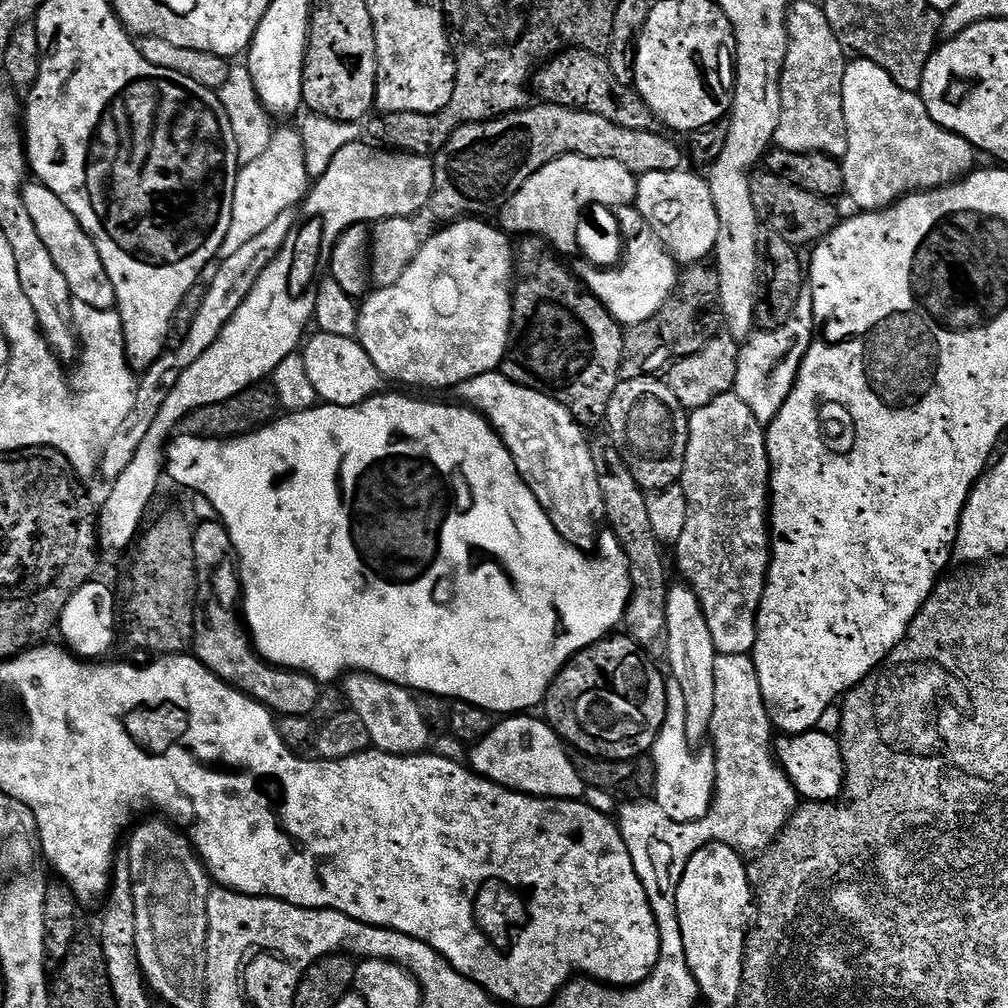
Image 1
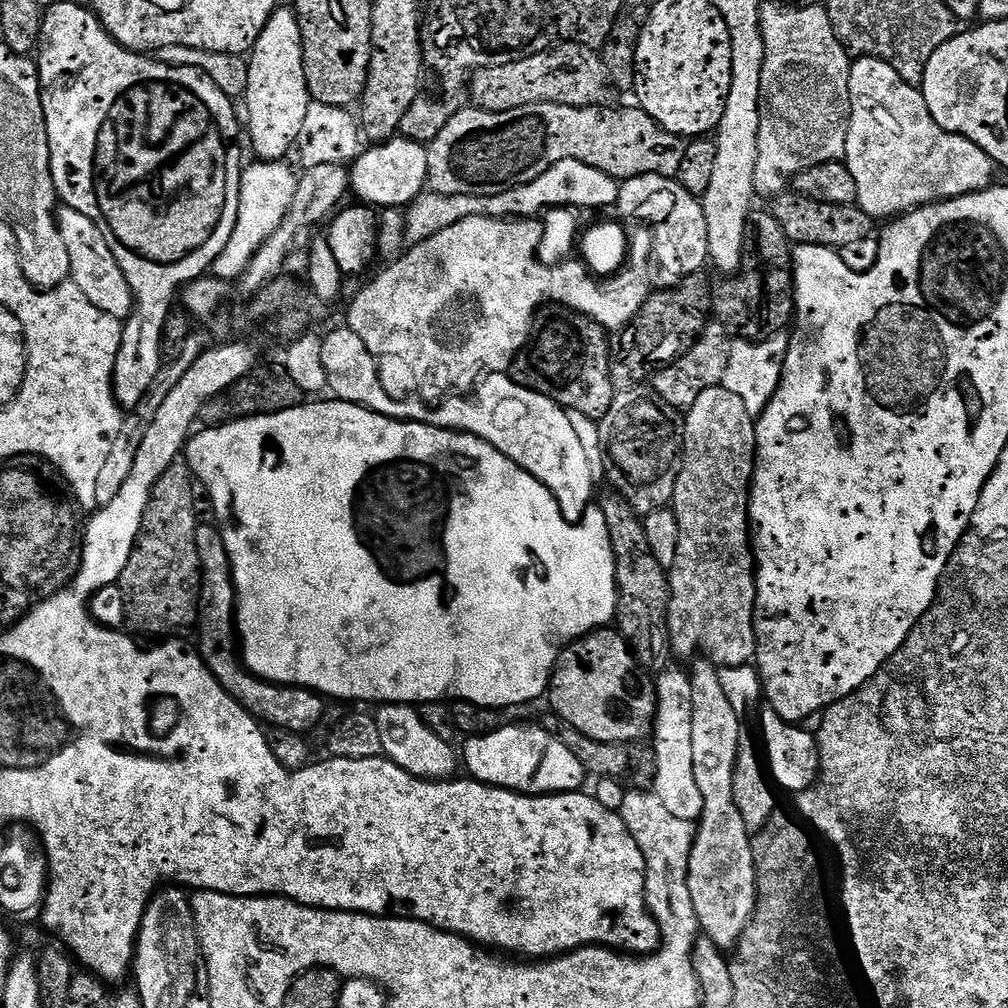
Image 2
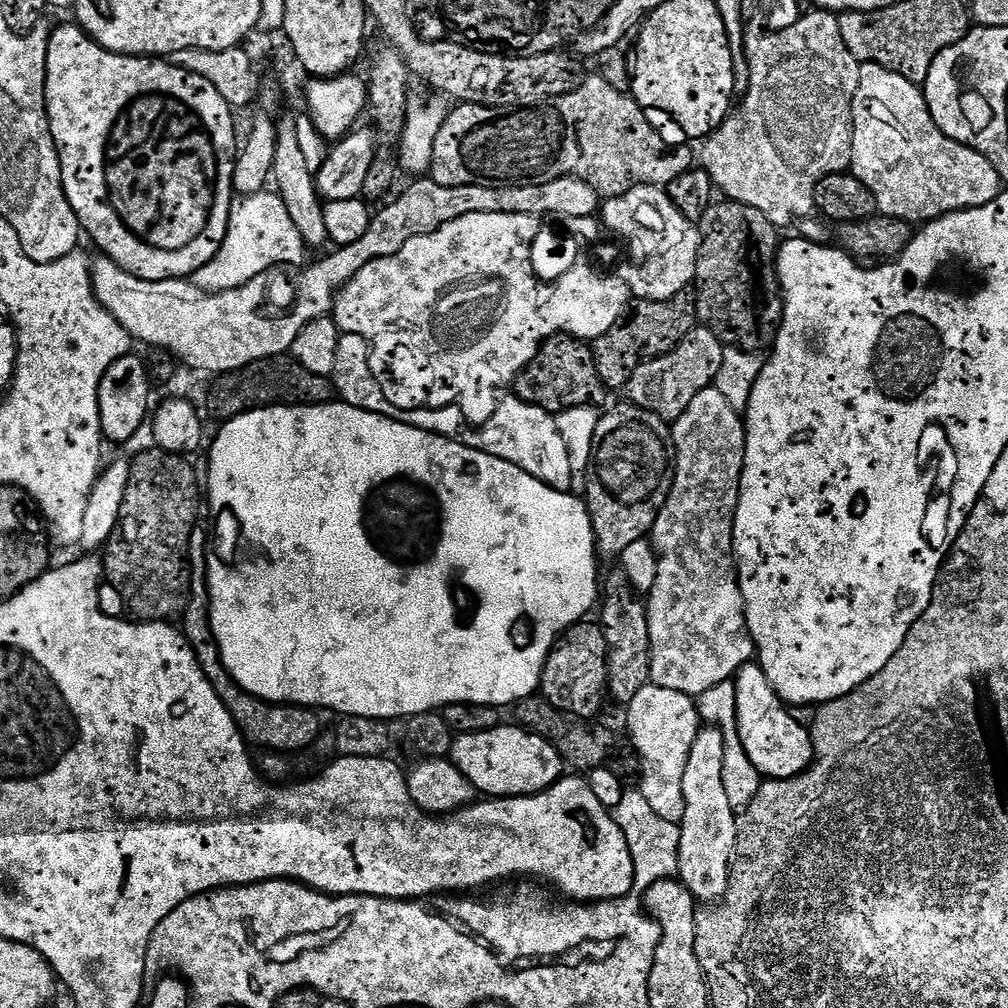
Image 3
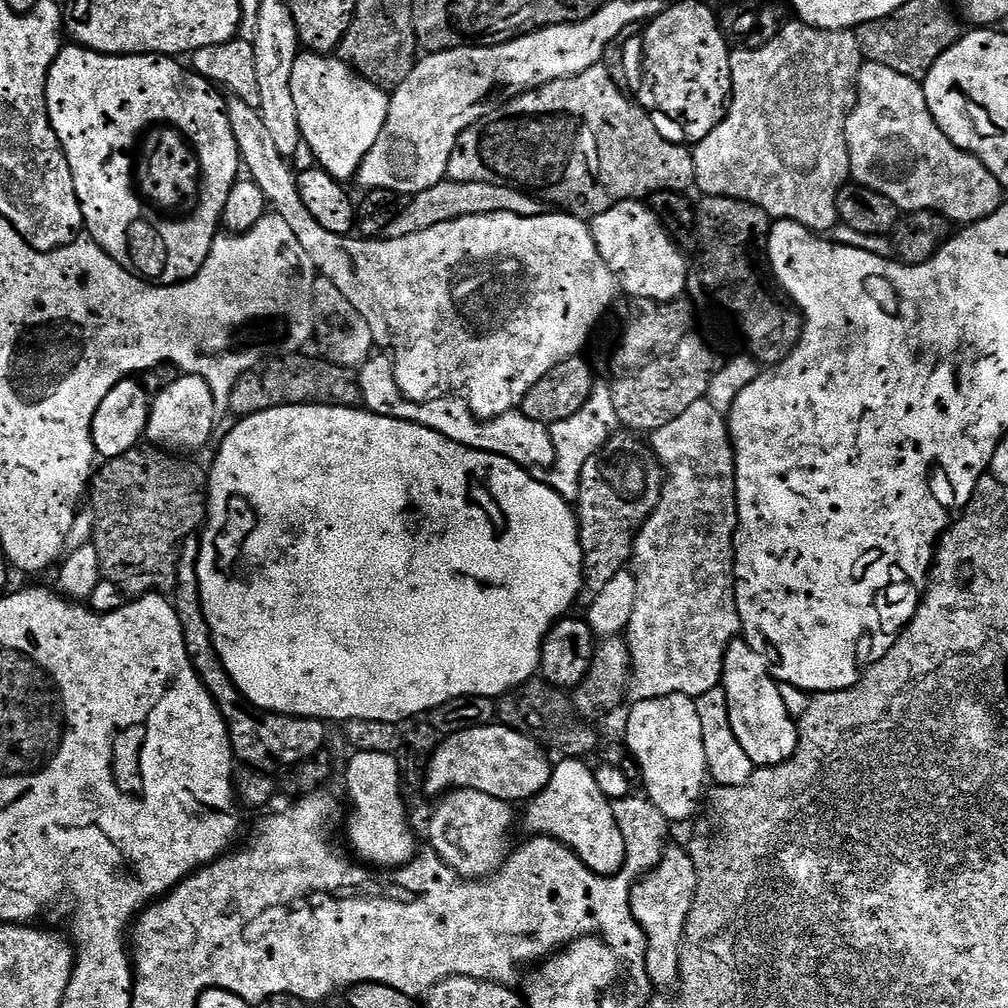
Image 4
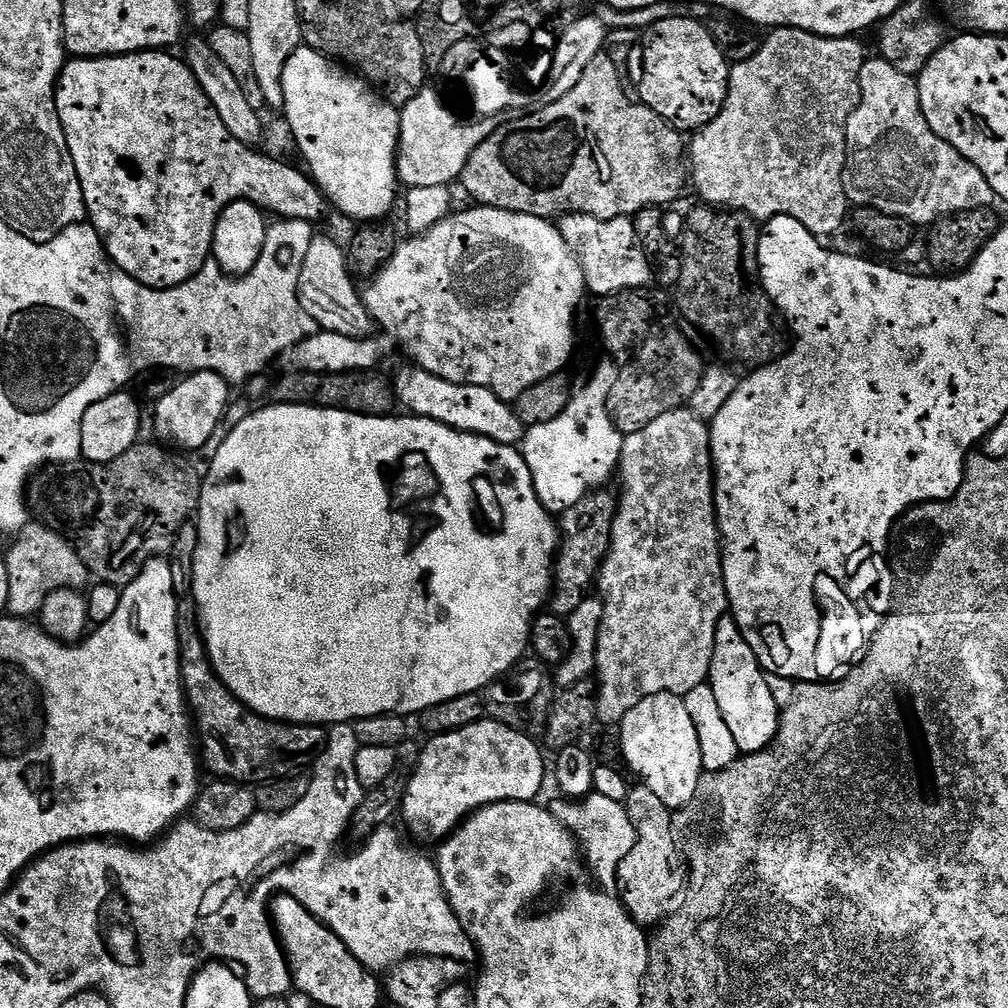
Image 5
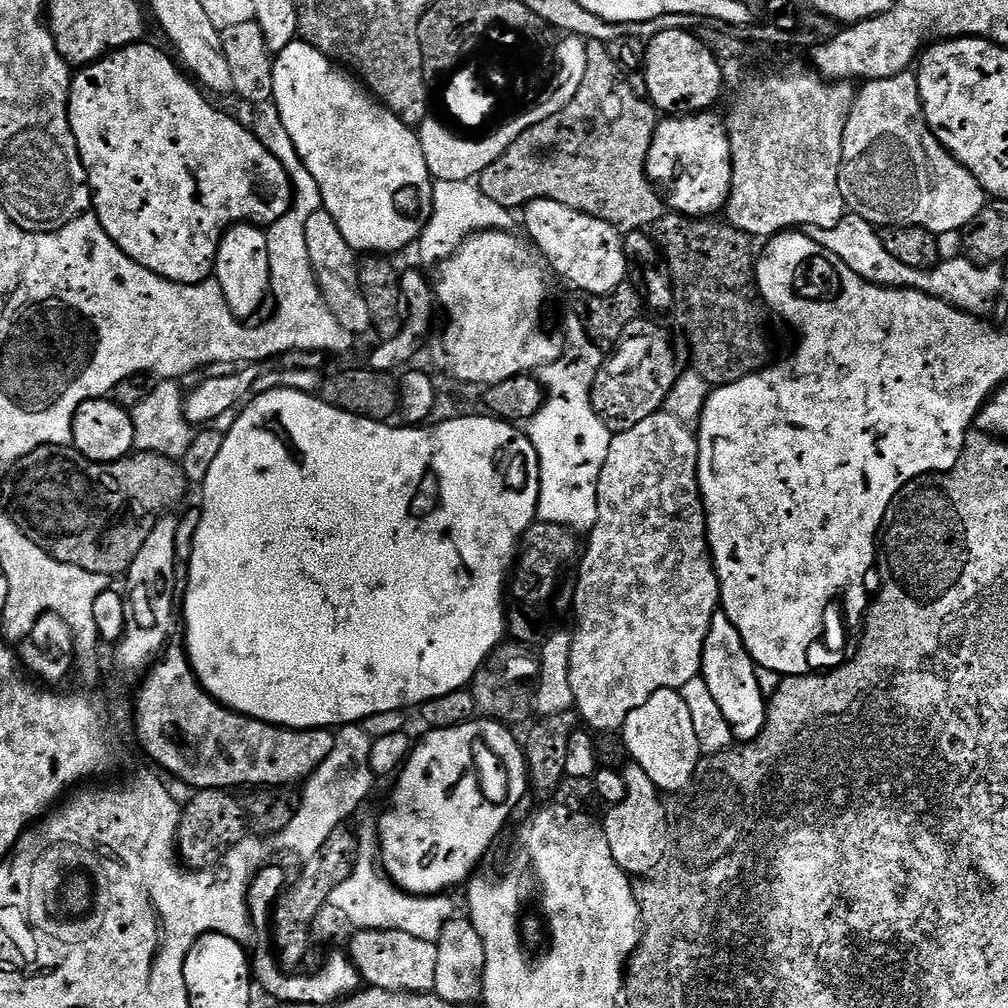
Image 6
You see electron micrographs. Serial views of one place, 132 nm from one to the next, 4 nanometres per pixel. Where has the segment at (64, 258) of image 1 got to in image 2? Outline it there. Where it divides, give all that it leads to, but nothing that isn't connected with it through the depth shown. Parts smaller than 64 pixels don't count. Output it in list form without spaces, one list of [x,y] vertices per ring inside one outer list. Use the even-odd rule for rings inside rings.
[[[67,206],[57,211],[56,224],[60,227],[62,242],[66,242],[66,251],[70,253],[71,283],[79,286],[82,294],[86,294],[86,298],[90,298],[90,302],[98,306],[98,310],[121,322],[127,320],[132,315],[134,297],[126,282],[126,274],[122,274],[102,230],[98,230],[98,226],[94,226],[94,222],[86,218],[86,214]]]

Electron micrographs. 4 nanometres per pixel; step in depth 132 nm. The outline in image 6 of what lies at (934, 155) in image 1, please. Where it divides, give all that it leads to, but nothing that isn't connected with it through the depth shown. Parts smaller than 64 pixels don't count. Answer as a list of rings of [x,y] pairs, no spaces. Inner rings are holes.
[[[911,71],[894,78],[867,81],[857,91],[846,122],[838,186],[844,207],[851,215],[882,228],[925,228],[937,234],[960,232],[986,203],[984,187],[944,147],[930,130],[920,101],[920,87]]]

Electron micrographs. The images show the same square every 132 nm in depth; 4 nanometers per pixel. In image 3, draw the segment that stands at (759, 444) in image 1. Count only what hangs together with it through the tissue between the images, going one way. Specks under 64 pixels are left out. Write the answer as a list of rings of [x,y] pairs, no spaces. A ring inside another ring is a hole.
[[[715,386],[702,390],[702,394],[698,394],[698,398],[694,398],[694,402],[690,402],[690,406],[686,406],[684,413],[671,425],[671,430],[672,441],[676,447],[676,477],[672,483],[668,501],[662,506],[662,510],[658,514],[650,533],[652,549],[656,552],[656,561],[658,562],[658,578],[654,578],[654,586],[646,600],[650,642],[652,643],[651,683],[698,698],[702,694],[706,694],[706,690],[711,690],[714,686],[718,686],[718,682],[732,680],[736,673],[756,656],[756,643],[752,641],[752,636],[748,633],[748,619],[744,613],[740,577],[736,575],[736,555],[732,549],[734,522],[736,521],[738,498],[740,497],[740,479],[742,478],[744,459],[746,458],[746,434],[744,433],[744,422],[741,413],[736,412],[734,406],[727,401],[727,398]]]

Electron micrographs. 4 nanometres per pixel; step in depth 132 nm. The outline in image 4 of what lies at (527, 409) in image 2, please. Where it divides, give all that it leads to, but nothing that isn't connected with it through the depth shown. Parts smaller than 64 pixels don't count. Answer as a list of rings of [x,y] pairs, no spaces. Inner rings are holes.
[[[373,355],[365,364],[360,365],[358,375],[363,407],[374,413],[375,416],[389,416],[395,420],[421,424],[462,446],[505,456],[520,465],[521,468],[529,470],[551,469],[552,463],[556,460],[556,451],[549,425],[534,422],[534,418],[526,418],[519,410],[507,412],[493,420],[478,420],[469,410],[467,399],[456,394],[440,394],[435,398],[424,400],[420,404],[408,400],[398,390],[398,382],[392,373],[392,361],[387,355]]]

